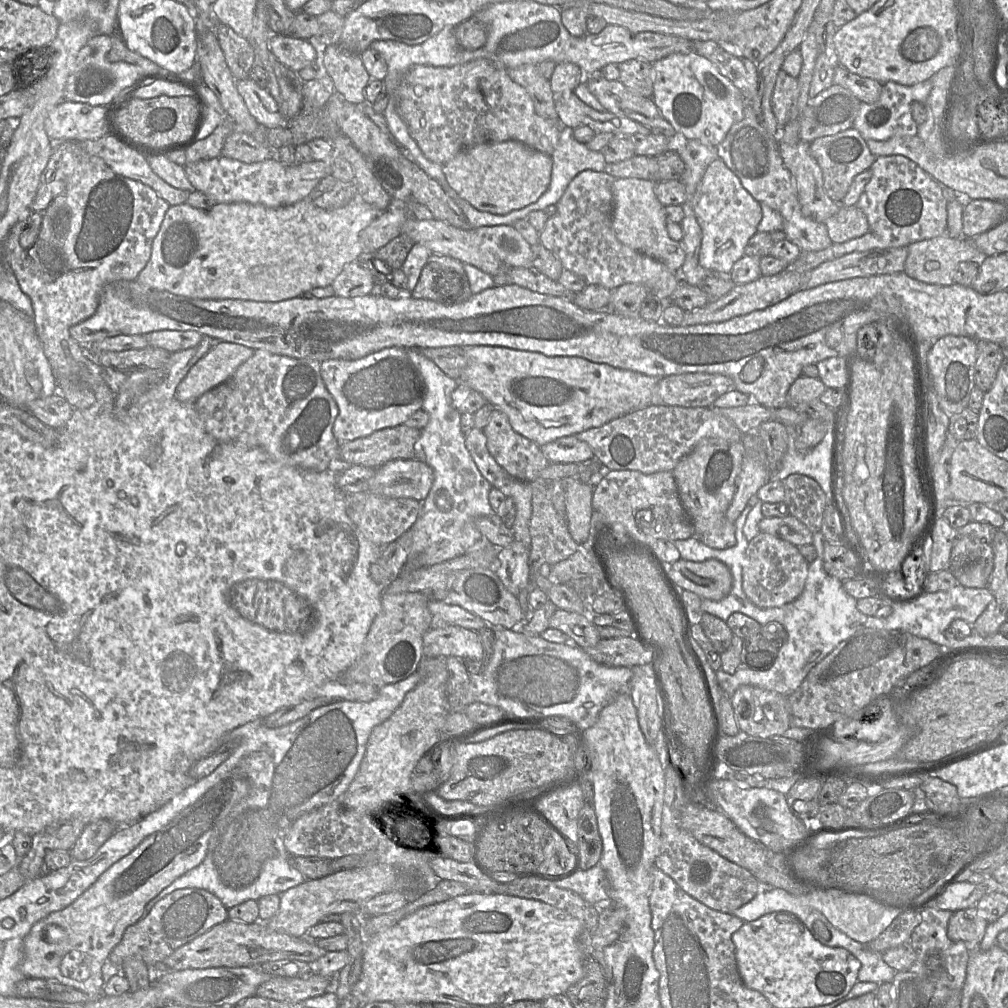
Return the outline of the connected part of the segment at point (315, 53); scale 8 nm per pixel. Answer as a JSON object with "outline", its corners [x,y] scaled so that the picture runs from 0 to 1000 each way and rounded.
{"outline":[[[270,34],[267,47],[277,62],[294,72],[312,63],[317,56],[317,48],[313,42],[290,35]]]}

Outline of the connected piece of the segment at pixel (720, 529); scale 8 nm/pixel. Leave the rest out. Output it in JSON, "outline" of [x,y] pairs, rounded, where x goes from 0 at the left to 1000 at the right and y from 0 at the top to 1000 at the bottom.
{"outline":[[[699,437],[667,466],[675,496],[688,520],[688,532],[702,543],[716,546],[730,540],[729,521],[721,515],[720,508],[729,489],[729,478],[736,459],[735,438]]]}

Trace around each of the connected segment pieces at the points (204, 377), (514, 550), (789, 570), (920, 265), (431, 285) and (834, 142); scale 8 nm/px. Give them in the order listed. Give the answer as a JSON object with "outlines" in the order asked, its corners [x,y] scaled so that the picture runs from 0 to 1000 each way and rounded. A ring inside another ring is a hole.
{"outlines":[[[[216,339],[187,368],[176,383],[173,395],[181,400],[193,400],[205,388],[227,377],[251,349],[238,341]]],[[[511,536],[497,544],[493,551],[496,562],[492,565],[492,570],[501,583],[511,591],[514,591],[525,578],[525,551],[525,542]]],[[[754,528],[743,537],[736,561],[736,583],[753,603],[775,602],[787,597],[798,585],[803,559],[792,543],[765,530]]],[[[937,232],[902,243],[897,270],[904,276],[920,282],[941,284],[946,281],[946,270],[955,259],[968,259],[972,264],[974,252],[959,235],[943,236]]],[[[429,252],[408,291],[413,297],[440,302],[461,300],[468,294],[459,261],[445,254]]],[[[846,126],[830,133],[809,138],[804,142],[804,152],[814,167],[816,187],[821,195],[833,202],[847,178],[854,171],[862,168],[868,160],[859,140]]]]}

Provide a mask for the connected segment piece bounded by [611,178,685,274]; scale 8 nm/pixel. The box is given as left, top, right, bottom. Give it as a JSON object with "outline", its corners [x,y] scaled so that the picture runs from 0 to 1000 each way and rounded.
{"outline":[[[632,177],[610,178],[606,184],[608,208],[606,226],[619,243],[658,261],[666,270],[674,271],[680,258],[676,240],[667,238],[662,230],[660,205],[649,191],[651,181]]]}

